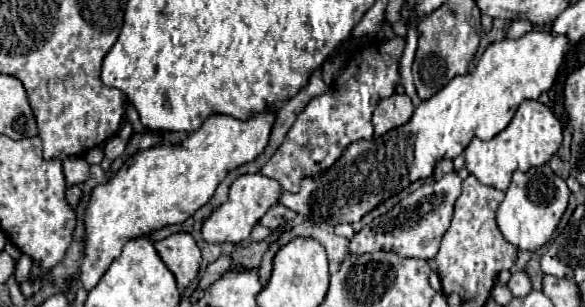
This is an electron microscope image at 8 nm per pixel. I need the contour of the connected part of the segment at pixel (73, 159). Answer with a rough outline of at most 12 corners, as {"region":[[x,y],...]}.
{"region":[[81,156],[63,160],[67,186],[89,178],[89,164]]}

